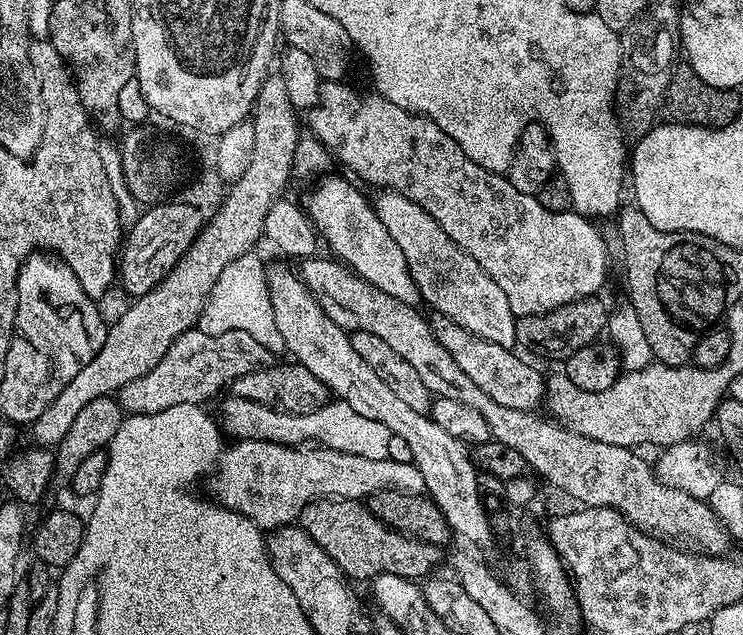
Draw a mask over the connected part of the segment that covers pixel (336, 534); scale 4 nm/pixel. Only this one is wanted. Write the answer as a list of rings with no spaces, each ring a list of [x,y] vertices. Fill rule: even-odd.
[[[335,498],[315,500],[304,507],[298,524],[299,527],[306,530],[306,534],[310,534],[310,538],[314,538],[314,542],[318,542],[318,546],[322,546],[322,550],[326,550],[326,554],[330,554],[330,558],[334,558],[334,562],[352,582],[357,582],[356,580],[368,582],[373,576],[381,576],[384,572],[386,574],[398,574],[407,580],[419,581],[429,574],[435,573],[432,571],[440,564],[441,545],[428,544],[424,540],[416,540],[412,536],[403,536],[402,533],[395,532],[393,528],[387,528],[368,509],[367,503],[359,500],[337,500]]]

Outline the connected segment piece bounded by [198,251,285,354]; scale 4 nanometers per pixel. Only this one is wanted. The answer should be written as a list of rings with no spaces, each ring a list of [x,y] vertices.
[[[255,251],[247,252],[242,258],[234,258],[218,282],[214,282],[214,290],[210,290],[210,298],[200,315],[198,325],[206,334],[222,334],[228,330],[246,330],[250,338],[262,342],[266,350],[273,354],[285,351],[282,334],[278,330],[278,322],[274,322],[274,306],[270,306],[270,290],[268,289],[268,269],[265,261],[256,257]]]

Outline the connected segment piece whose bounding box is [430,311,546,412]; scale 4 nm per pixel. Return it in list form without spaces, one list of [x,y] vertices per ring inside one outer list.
[[[437,311],[431,313],[430,323],[438,342],[442,342],[446,350],[450,350],[450,358],[454,358],[454,362],[458,362],[458,366],[462,366],[462,370],[466,370],[466,374],[470,374],[470,378],[482,390],[486,390],[486,394],[490,394],[494,402],[523,412],[539,409],[539,404],[541,407],[545,403],[545,373],[542,374],[534,365],[527,364],[522,357],[515,356],[517,353],[513,349],[486,342],[486,338],[478,338],[470,334],[470,330],[462,330],[462,326]]]

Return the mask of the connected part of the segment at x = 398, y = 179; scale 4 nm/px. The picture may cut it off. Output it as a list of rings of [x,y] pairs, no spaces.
[[[343,79],[323,81],[320,86],[318,106],[307,113],[308,122],[312,126],[310,128],[311,133],[316,139],[324,143],[325,148],[332,153],[339,163],[341,160],[350,171],[357,172],[366,183],[380,184],[376,186],[402,194],[406,198],[410,198],[410,202],[422,206],[422,210],[426,210],[426,214],[430,214],[430,218],[434,218],[434,222],[438,222],[438,226],[442,226],[442,230],[446,230],[446,234],[450,234],[452,241],[462,250],[466,250],[466,254],[470,254],[470,258],[474,258],[474,262],[478,262],[478,266],[482,266],[482,270],[486,270],[486,274],[490,274],[490,278],[494,278],[494,282],[498,282],[498,286],[502,286],[502,290],[506,290],[506,298],[510,298],[510,310],[515,316],[542,315],[554,311],[556,307],[566,306],[567,303],[572,303],[575,300],[595,297],[600,292],[598,290],[604,284],[604,275],[609,275],[610,269],[606,246],[603,245],[603,240],[600,237],[600,229],[591,219],[587,216],[581,216],[573,210],[567,212],[546,210],[546,206],[542,206],[542,202],[538,202],[535,196],[522,194],[522,190],[514,187],[508,181],[507,175],[486,170],[482,166],[478,166],[478,162],[466,158],[462,146],[458,146],[458,142],[454,142],[454,138],[450,138],[450,134],[446,134],[433,120],[402,110],[402,106],[394,106],[394,102],[390,102],[384,96],[371,95],[359,96]]]

